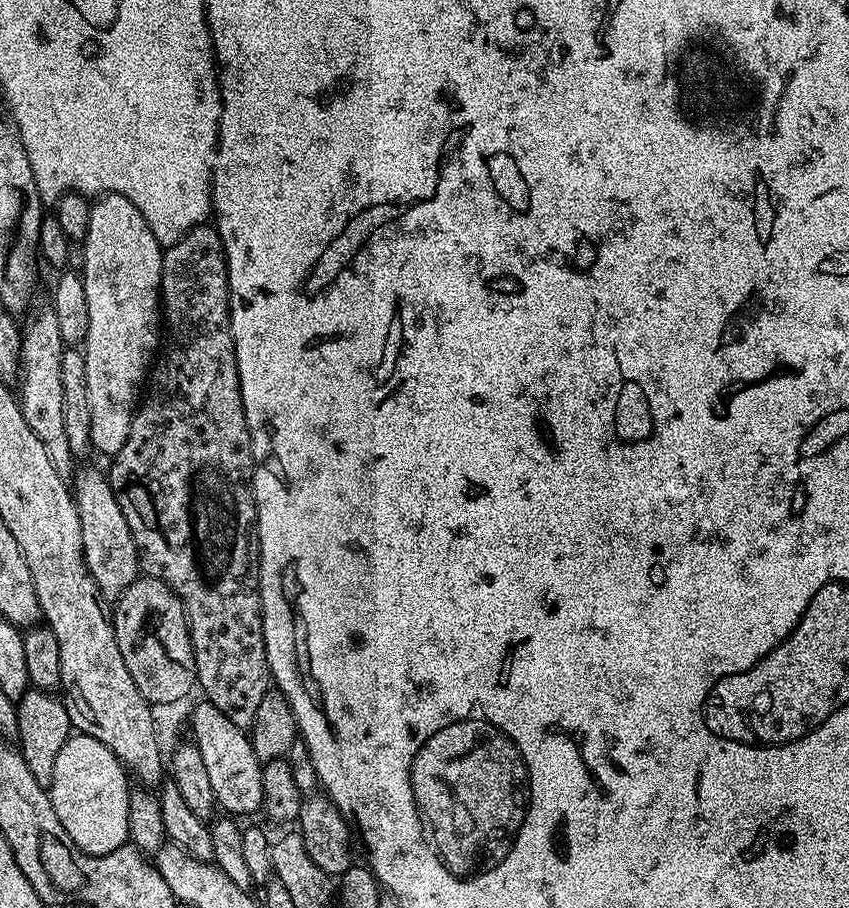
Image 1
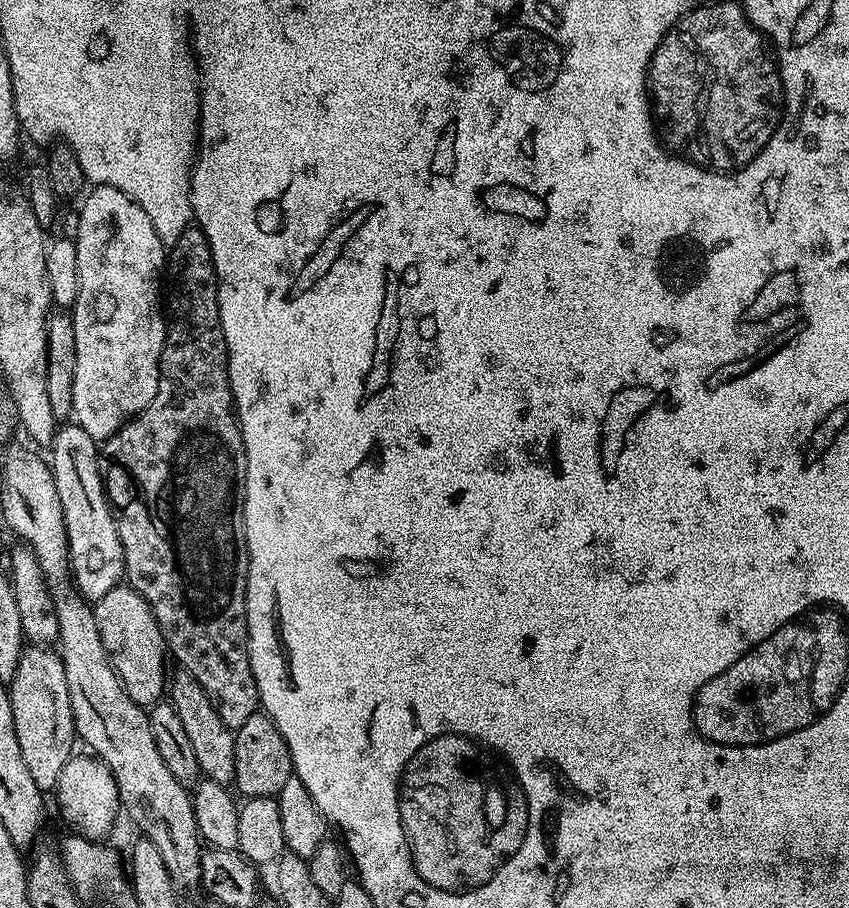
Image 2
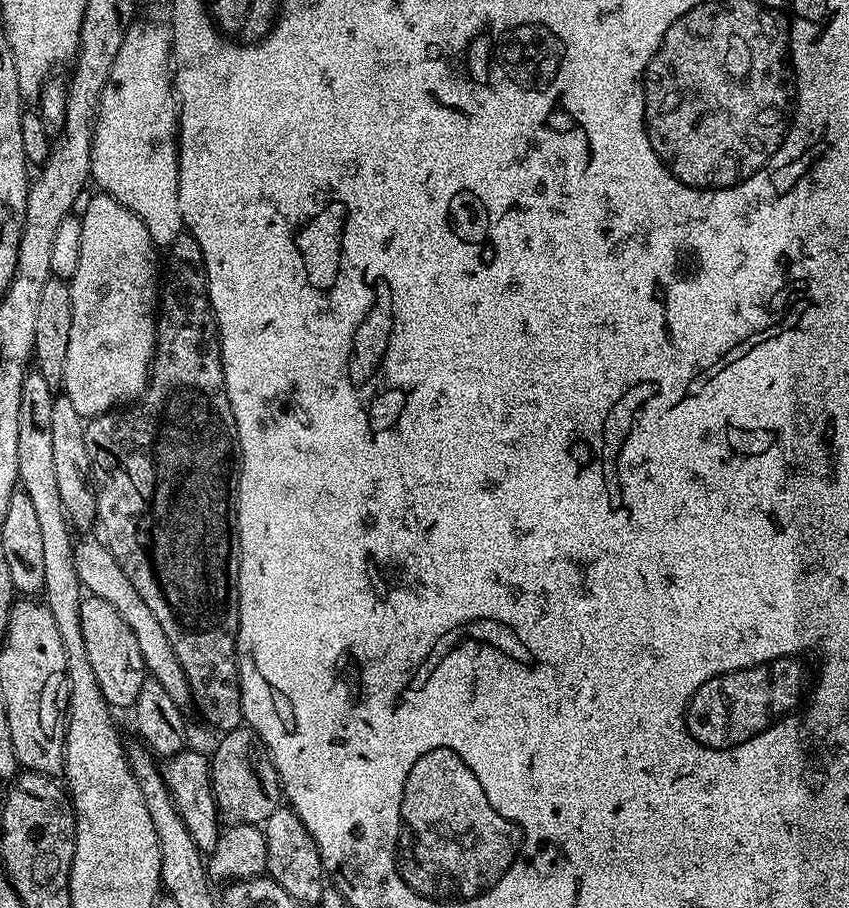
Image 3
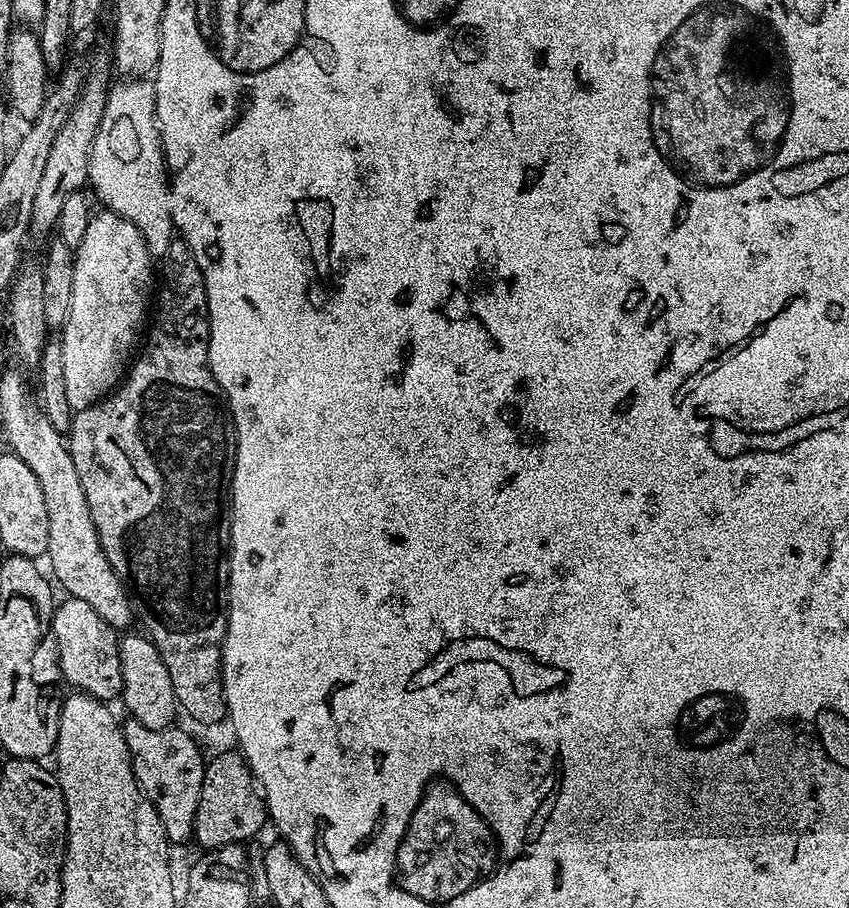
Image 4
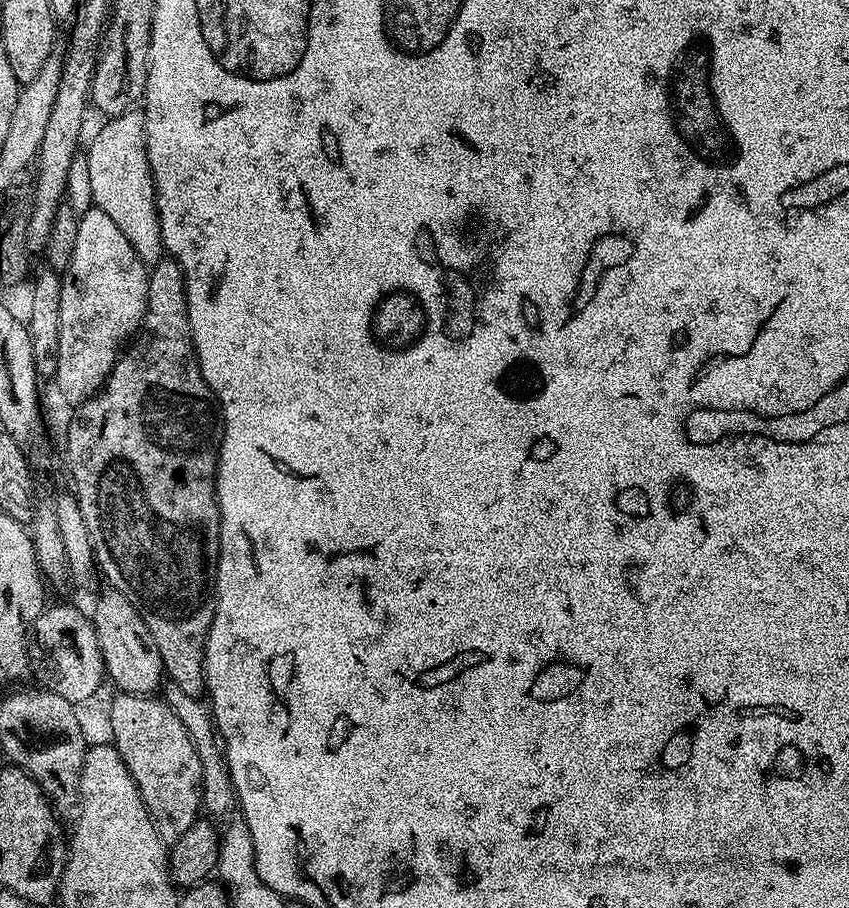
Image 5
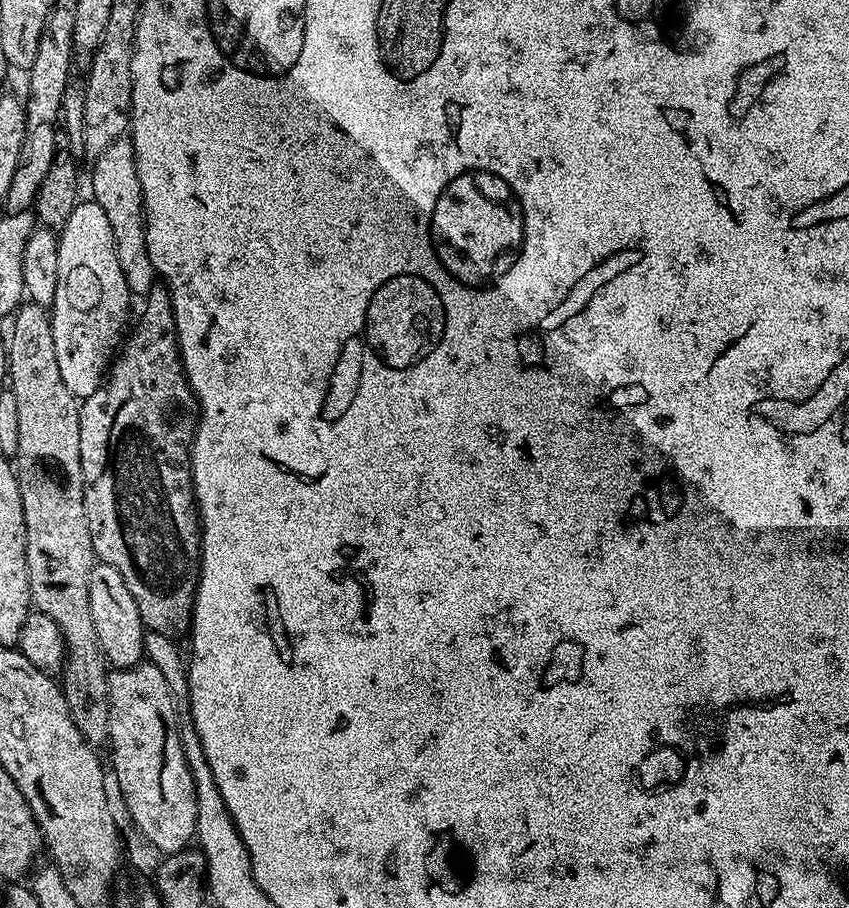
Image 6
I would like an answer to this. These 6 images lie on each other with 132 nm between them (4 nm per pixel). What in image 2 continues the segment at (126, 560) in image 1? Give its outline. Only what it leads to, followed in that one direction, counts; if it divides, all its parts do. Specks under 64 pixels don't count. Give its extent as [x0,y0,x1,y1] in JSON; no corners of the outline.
[50,422,126,602]

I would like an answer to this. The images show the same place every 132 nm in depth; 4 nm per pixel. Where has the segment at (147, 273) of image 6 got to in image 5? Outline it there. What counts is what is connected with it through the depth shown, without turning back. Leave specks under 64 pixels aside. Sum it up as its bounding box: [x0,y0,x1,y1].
[86,110,165,266]

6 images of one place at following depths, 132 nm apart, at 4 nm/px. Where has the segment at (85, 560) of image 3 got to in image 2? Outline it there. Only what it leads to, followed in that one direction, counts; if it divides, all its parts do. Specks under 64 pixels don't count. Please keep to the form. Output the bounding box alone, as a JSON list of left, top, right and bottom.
[170,670,236,786]

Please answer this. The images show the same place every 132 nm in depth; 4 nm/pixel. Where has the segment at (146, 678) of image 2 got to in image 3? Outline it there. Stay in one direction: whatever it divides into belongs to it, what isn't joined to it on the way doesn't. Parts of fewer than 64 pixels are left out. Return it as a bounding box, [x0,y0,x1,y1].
[80,595,146,710]

